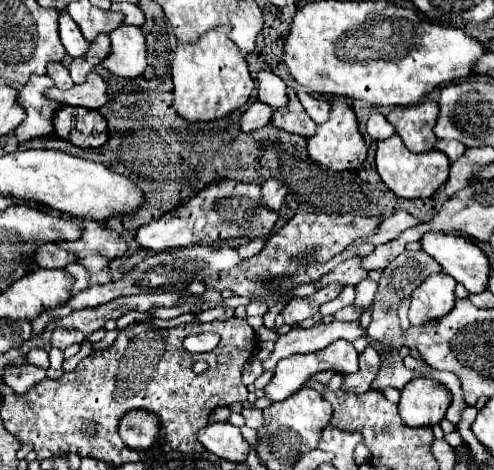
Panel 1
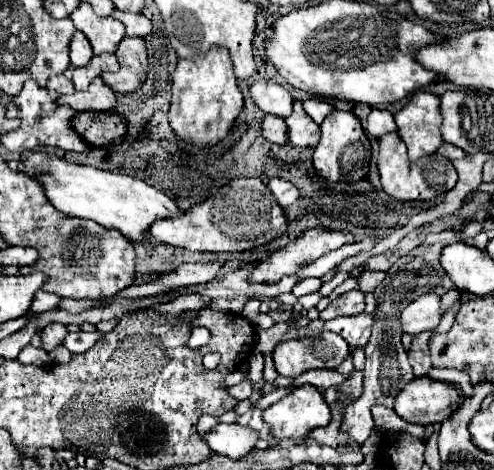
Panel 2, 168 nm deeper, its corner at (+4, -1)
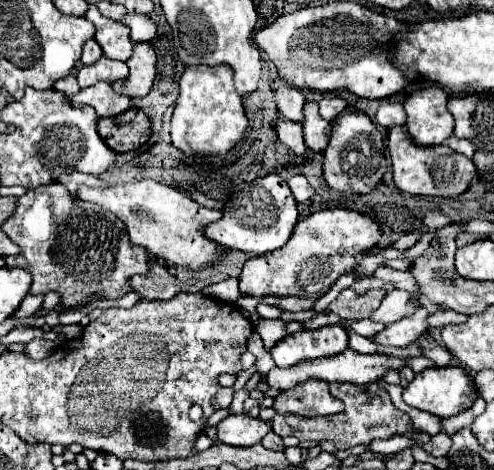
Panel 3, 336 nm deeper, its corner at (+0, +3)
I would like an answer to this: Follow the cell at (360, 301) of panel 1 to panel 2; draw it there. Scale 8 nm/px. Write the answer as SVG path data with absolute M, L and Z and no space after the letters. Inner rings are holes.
M348 291L348 293L342 293L338 295L322 313L320 317L322 319L336 319L336 317L342 317L342 315L358 315L362 313L366 307L364 303L364 295L360 291Z

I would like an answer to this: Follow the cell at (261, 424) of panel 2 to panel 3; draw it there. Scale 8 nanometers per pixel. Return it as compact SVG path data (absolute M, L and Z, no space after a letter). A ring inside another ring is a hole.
M330 383L330 391L336 399L344 403L344 411L338 415L318 416L312 418L296 415L280 415L274 409L260 409L260 419L272 423L272 431L280 437L298 437L300 441L322 441L328 439L338 445L338 449L350 449L354 445L368 445L374 439L388 439L396 433L416 431L406 413L396 409L390 401L390 395L384 387L376 383L354 385L354 383Z

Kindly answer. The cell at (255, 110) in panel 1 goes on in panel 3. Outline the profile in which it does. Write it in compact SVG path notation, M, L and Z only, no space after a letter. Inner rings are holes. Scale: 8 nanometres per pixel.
M282 119L282 121L276 125L276 133L278 133L278 139L280 139L284 145L288 145L296 155L302 155L302 153L306 151L304 139L302 139L302 125L300 125L300 123Z

